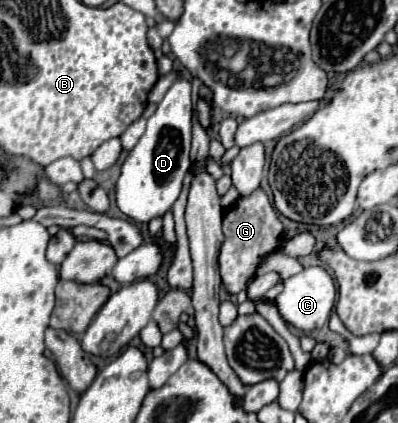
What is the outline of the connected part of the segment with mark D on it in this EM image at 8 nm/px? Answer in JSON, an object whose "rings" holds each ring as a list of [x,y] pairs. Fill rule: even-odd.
{"rings":[[[177,80],[165,98],[159,102],[155,114],[147,120],[147,130],[137,146],[127,154],[121,176],[117,180],[117,206],[135,222],[149,222],[155,216],[163,216],[171,210],[177,194],[181,192],[183,178],[189,170],[189,146],[191,146],[191,82]]]}

